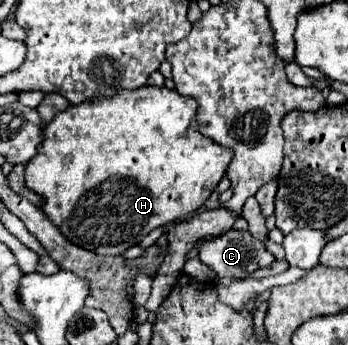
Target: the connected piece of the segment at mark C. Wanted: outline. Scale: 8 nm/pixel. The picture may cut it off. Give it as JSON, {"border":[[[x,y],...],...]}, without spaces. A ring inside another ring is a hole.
{"border":[[[228,230],[214,240],[200,240],[198,258],[220,278],[248,278],[258,268],[268,268],[274,256],[250,232]]]}

